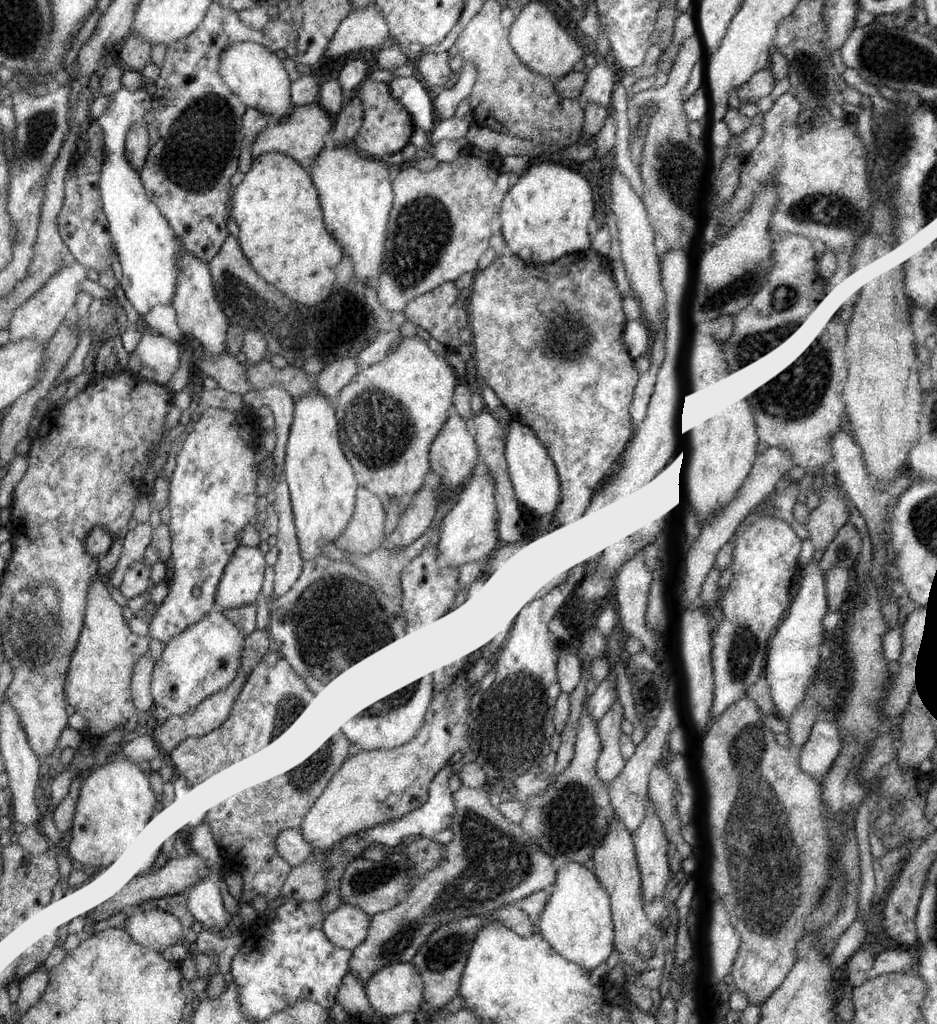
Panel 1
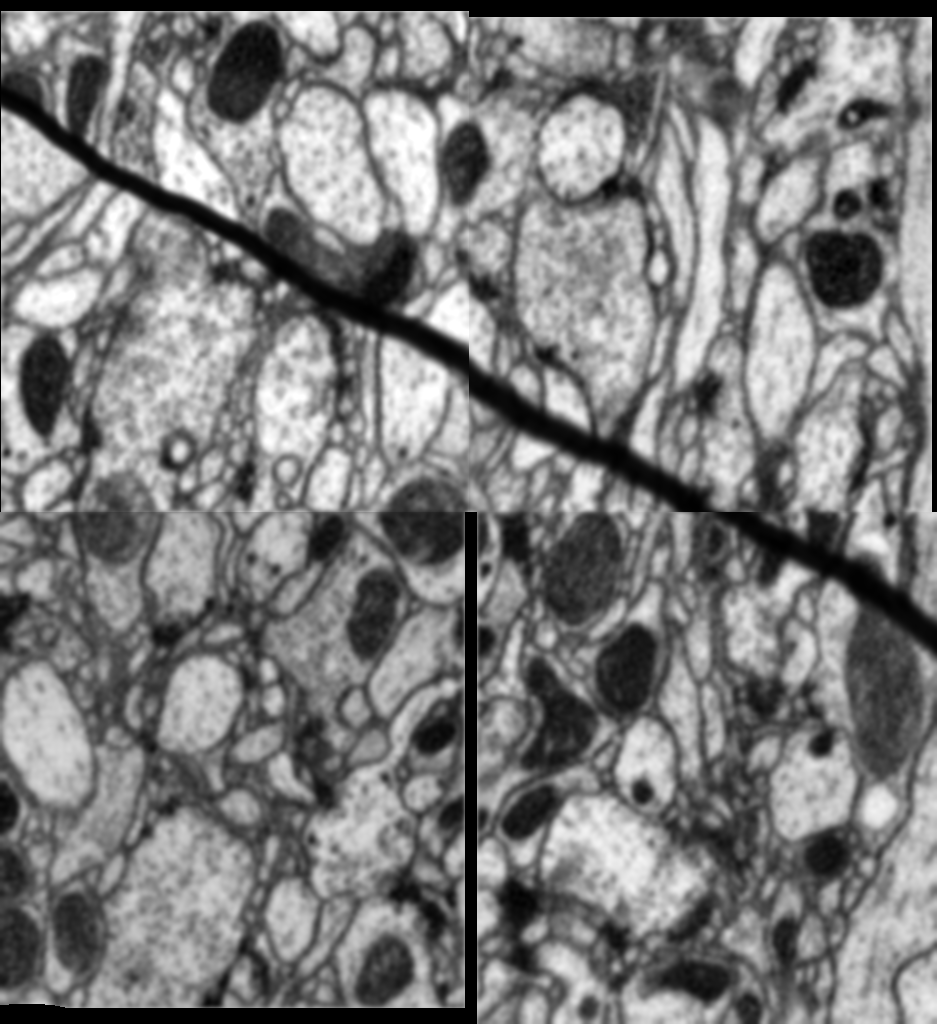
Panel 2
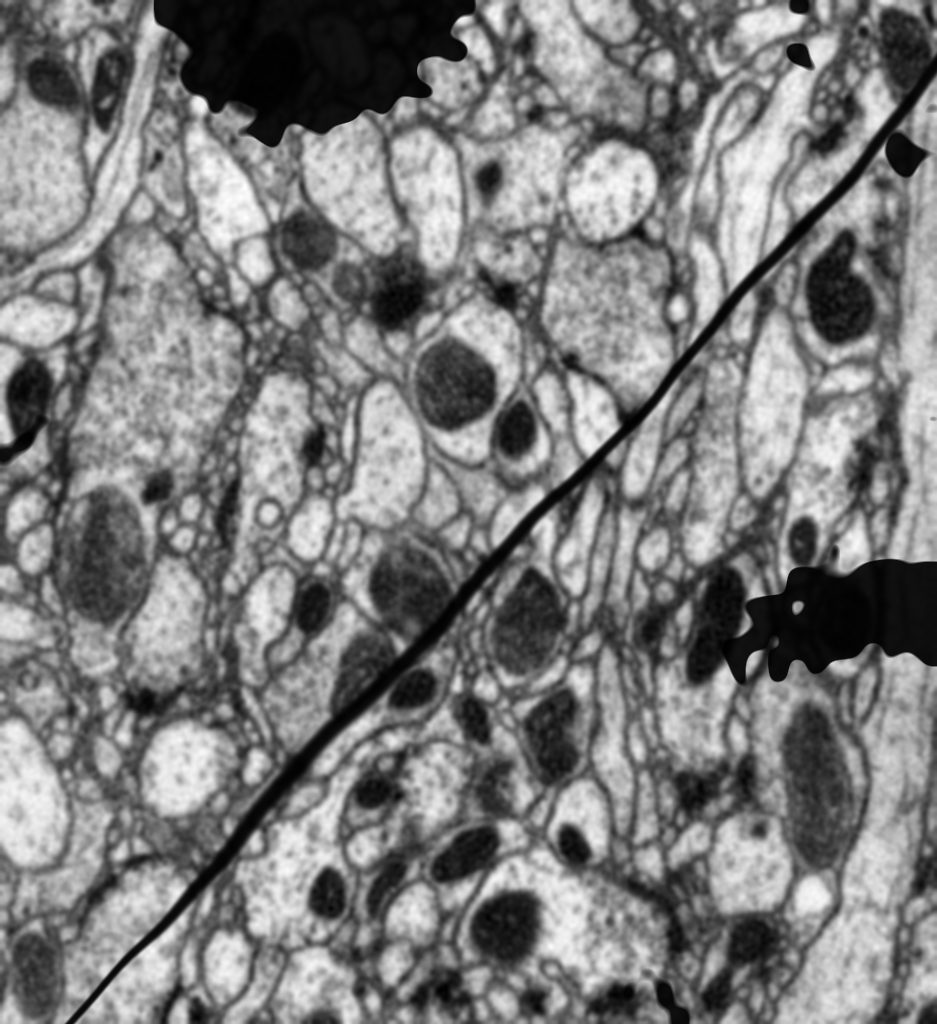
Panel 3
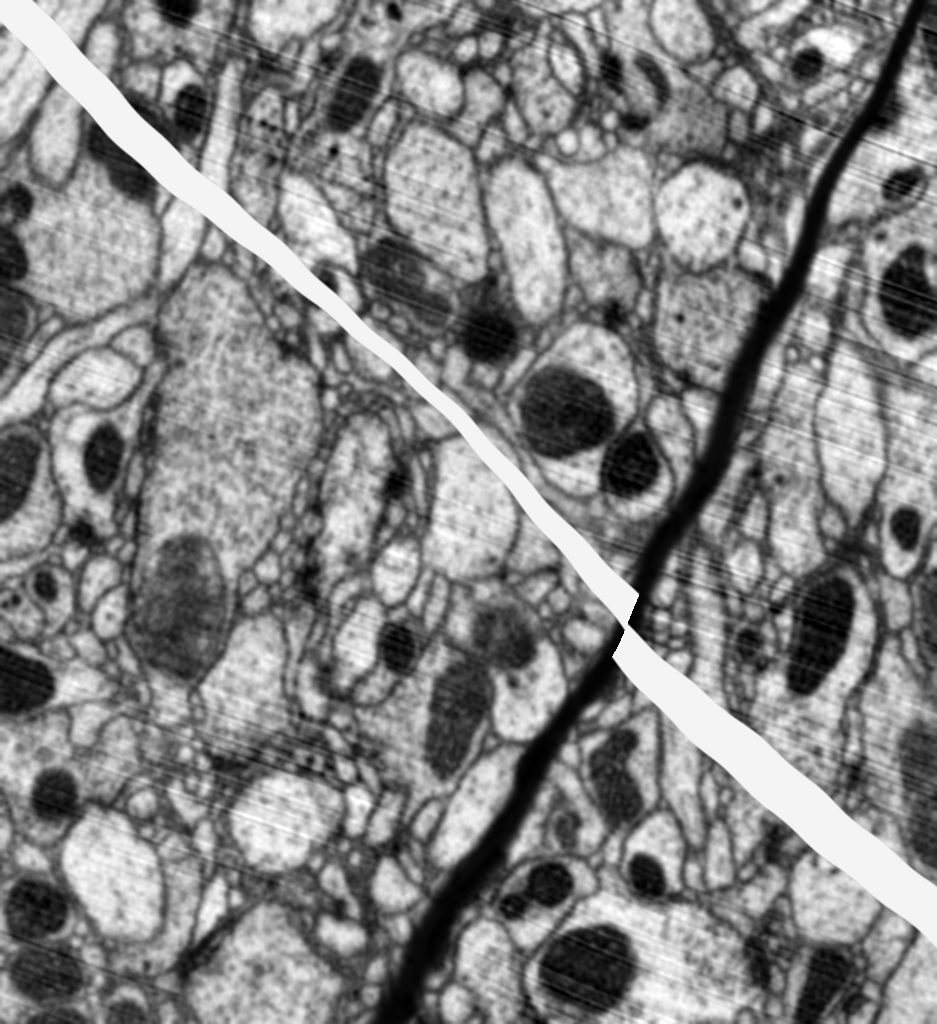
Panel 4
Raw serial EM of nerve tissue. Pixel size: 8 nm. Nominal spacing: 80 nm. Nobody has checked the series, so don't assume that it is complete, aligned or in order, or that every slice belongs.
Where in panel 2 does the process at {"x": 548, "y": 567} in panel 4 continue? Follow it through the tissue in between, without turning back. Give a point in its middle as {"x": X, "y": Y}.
{"x": 461, "y": 430}

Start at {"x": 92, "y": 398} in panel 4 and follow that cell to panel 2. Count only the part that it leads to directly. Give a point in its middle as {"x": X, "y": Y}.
{"x": 67, "y": 300}

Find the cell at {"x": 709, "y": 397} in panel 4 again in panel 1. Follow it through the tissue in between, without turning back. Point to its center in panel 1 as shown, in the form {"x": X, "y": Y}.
{"x": 533, "y": 469}

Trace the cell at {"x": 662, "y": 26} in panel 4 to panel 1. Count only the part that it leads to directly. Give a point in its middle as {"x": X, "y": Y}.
{"x": 543, "y": 45}

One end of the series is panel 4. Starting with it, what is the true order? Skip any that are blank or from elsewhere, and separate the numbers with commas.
4, 3, 2, 1

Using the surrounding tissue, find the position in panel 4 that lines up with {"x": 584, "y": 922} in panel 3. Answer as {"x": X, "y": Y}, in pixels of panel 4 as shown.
{"x": 661, "y": 960}

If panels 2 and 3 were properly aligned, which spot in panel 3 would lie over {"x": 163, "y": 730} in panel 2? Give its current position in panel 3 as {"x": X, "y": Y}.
{"x": 137, "y": 785}

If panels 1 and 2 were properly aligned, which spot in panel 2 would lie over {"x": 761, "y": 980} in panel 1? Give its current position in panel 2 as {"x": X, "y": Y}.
{"x": 882, "y": 823}

